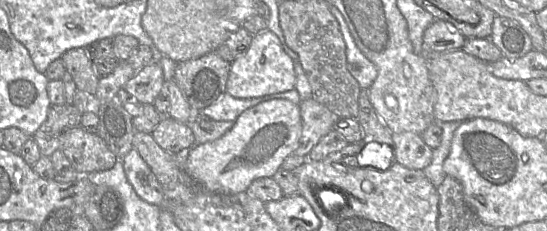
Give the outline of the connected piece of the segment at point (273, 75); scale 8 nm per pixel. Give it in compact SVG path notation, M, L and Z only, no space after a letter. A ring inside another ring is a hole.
M265 29L253 35L249 48L231 63L226 93L240 99L263 97L293 90L295 82L294 60L284 51L278 36Z

